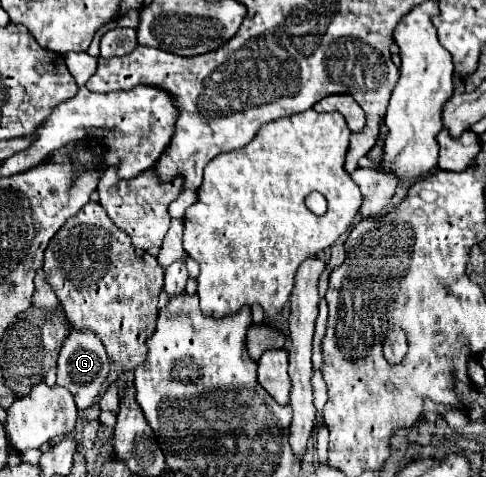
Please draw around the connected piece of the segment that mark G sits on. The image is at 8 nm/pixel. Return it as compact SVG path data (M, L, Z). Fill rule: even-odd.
M73 328L59 354L57 384L67 388L73 394L77 408L89 408L95 402L97 394L101 392L107 372L109 372L109 358L107 358L101 338L97 338L97 334L93 334L93 330L75 330Z

